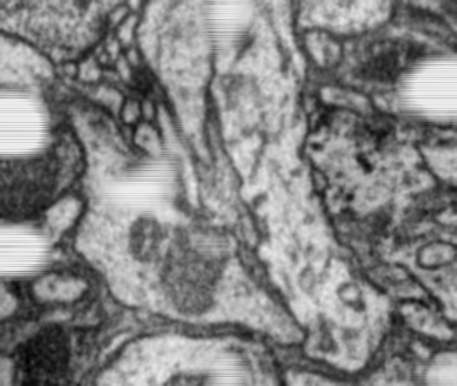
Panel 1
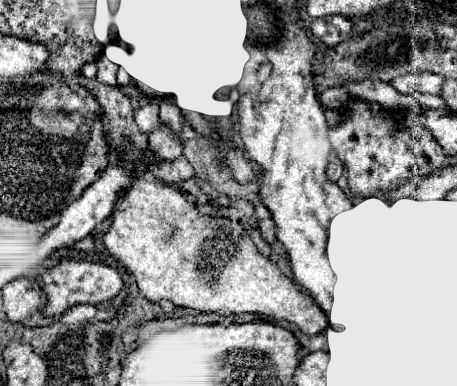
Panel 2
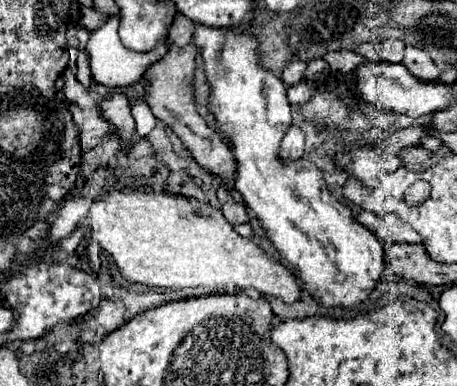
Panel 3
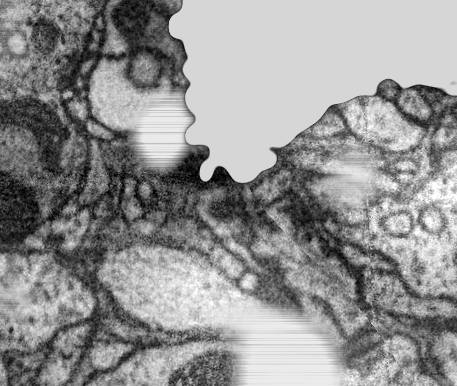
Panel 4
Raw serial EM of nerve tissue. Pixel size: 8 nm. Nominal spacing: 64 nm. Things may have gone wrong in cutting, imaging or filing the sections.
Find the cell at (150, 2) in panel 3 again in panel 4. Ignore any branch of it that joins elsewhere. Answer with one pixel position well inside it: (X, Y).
(145, 68)

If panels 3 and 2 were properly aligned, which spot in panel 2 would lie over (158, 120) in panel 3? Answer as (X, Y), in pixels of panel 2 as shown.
(194, 142)

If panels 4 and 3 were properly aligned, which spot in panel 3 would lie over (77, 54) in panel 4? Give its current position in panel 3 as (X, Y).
(70, 15)

